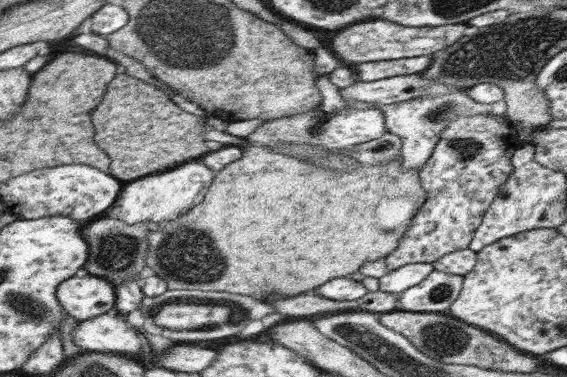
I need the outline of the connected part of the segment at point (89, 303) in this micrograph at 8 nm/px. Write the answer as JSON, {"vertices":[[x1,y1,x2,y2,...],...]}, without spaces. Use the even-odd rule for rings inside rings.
{"vertices":[[89,273,67,279,60,285,58,296,66,313,78,322,111,311,118,298,109,280]]}

